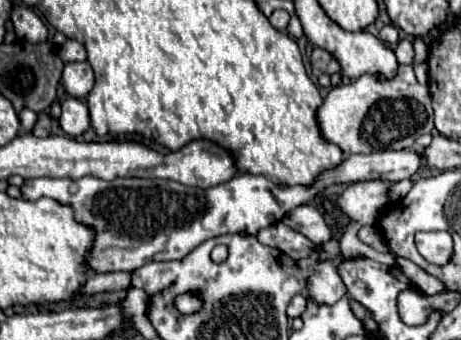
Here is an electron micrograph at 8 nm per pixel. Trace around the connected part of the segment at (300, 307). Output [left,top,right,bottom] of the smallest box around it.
[288,294,306,318]

